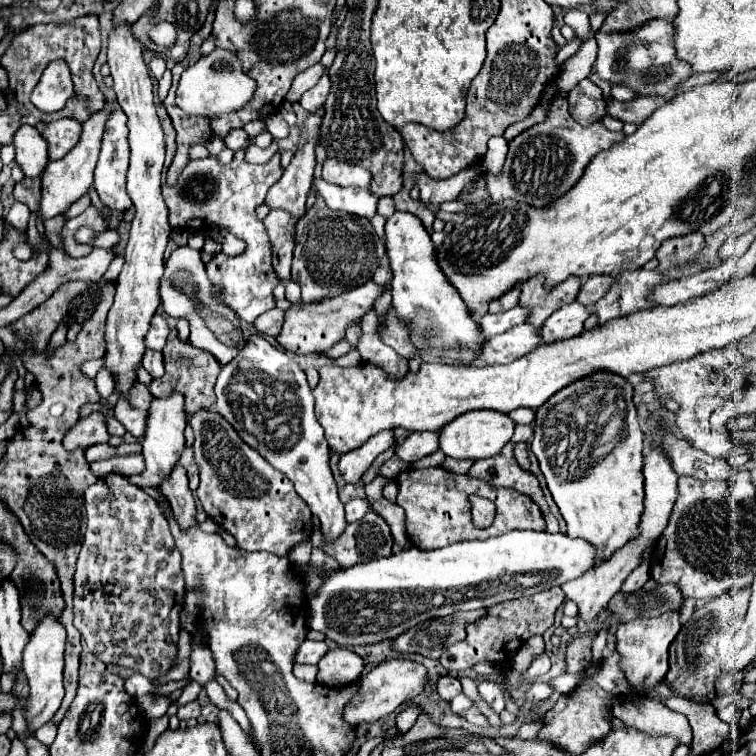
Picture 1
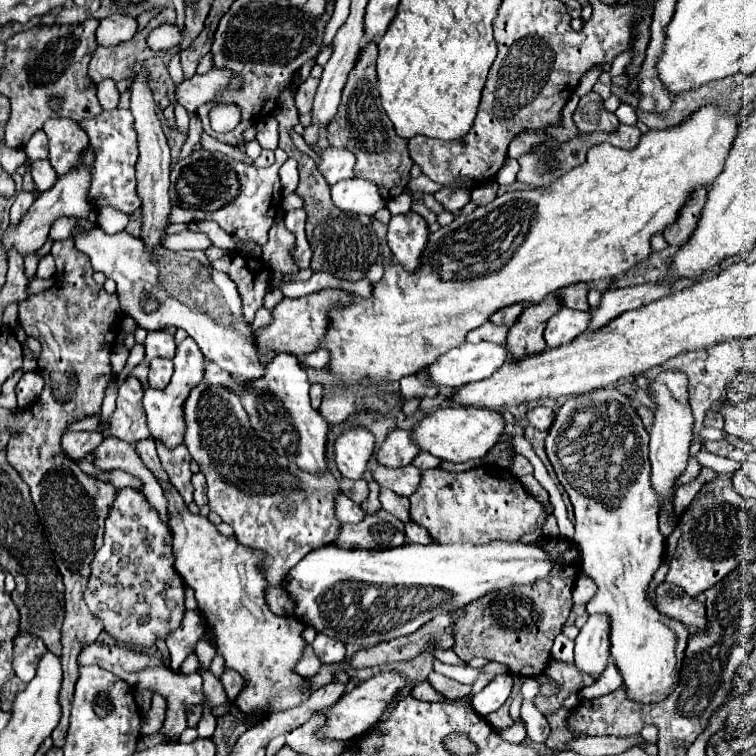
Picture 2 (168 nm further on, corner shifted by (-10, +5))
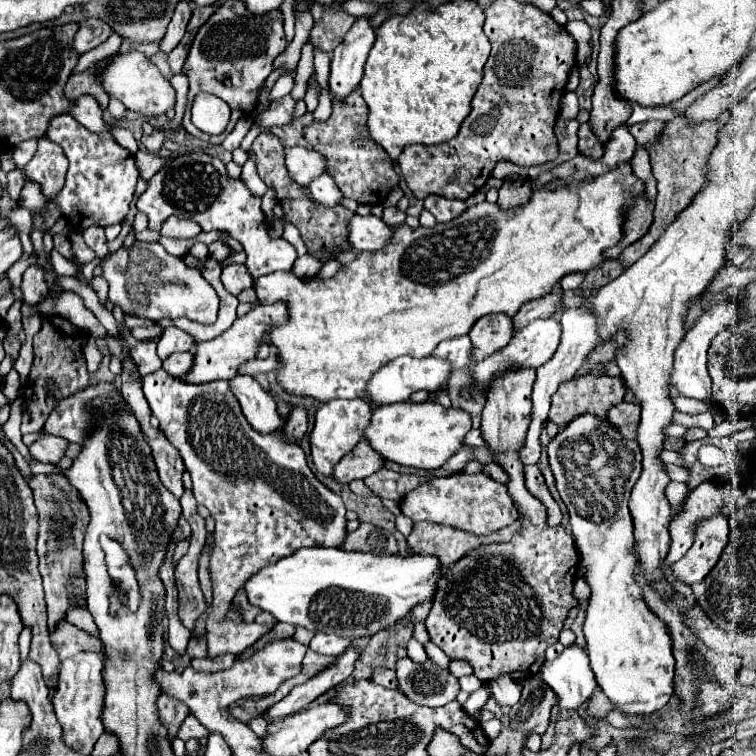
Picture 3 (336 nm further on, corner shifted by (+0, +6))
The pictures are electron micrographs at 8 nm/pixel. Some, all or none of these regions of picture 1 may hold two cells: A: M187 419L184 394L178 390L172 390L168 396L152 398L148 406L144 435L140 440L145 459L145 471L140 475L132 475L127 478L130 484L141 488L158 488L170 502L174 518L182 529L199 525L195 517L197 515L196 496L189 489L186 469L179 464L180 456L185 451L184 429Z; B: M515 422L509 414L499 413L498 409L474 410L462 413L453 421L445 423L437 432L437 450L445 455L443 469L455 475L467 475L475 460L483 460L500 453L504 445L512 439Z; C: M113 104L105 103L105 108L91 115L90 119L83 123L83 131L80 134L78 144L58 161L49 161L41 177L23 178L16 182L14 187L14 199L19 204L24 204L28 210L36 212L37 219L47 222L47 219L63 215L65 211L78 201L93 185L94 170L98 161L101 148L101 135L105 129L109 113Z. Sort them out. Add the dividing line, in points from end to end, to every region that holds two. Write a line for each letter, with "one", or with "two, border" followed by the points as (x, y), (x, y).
A: two, border (178, 464), (158, 484), (158, 488)
B: two, border (445, 456), (458, 459), (472, 458), (474, 460)
C: two, border (41, 177), (40, 194), (36, 210)

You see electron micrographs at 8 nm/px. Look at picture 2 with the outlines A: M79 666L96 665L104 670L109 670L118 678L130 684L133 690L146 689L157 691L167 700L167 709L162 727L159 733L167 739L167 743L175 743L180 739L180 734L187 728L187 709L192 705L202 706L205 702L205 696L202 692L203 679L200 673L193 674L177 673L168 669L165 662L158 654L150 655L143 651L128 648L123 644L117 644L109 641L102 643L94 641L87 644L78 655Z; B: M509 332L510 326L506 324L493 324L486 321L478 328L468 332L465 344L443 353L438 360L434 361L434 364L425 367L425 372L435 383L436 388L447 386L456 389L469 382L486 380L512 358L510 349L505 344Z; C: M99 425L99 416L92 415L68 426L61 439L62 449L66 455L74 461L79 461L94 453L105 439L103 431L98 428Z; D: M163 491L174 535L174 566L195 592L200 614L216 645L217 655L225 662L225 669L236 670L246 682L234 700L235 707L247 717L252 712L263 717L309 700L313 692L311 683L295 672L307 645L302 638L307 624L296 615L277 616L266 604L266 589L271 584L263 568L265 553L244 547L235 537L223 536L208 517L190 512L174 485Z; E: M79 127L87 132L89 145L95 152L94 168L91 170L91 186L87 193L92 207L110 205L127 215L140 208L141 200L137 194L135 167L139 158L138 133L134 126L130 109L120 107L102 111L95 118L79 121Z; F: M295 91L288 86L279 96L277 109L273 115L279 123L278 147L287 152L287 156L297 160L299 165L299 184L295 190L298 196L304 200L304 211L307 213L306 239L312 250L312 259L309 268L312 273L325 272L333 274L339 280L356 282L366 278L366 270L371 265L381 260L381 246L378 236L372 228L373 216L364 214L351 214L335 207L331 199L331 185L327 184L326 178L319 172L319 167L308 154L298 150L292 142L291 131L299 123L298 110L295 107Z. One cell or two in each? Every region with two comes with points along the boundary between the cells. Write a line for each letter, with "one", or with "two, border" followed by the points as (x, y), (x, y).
A: one
B: two, border (467, 342), (491, 340), (504, 343)
C: two, border (98, 430), (81, 430), (65, 432)
D: one
E: one
F: one

